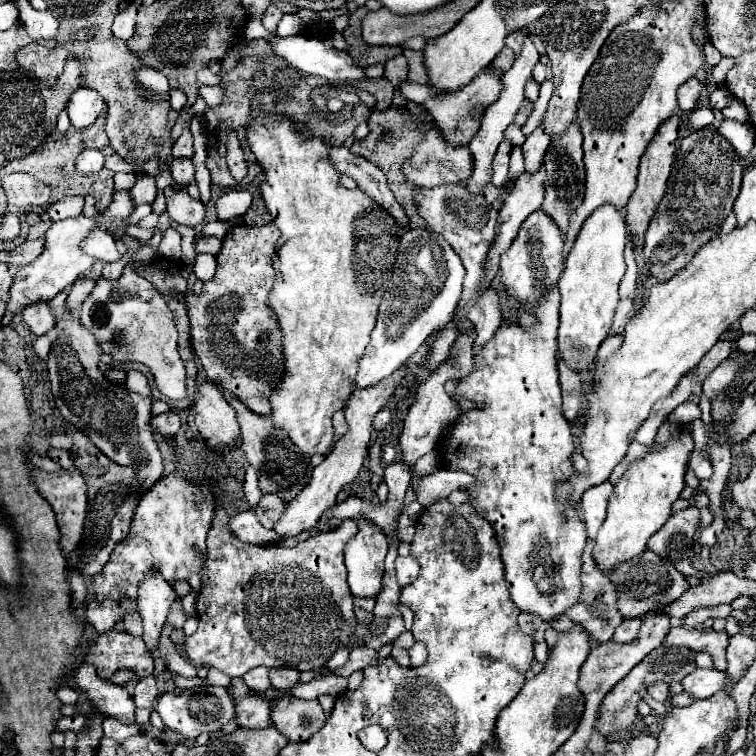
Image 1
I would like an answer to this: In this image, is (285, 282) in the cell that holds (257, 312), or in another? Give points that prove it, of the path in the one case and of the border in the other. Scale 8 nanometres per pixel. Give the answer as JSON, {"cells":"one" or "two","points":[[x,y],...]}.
{"cells":"two","points":[[285,360],[281,345],[281,332],[277,320],[266,304],[275,282],[273,261],[275,259],[277,241],[281,236],[281,232],[278,229]]}

